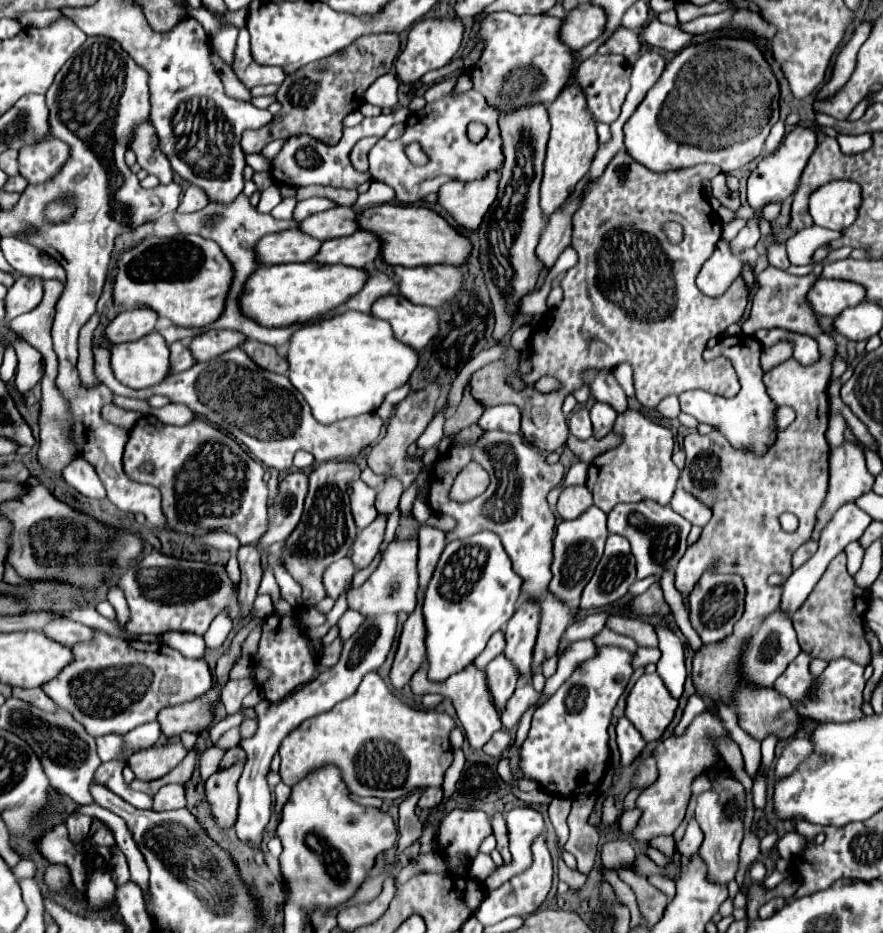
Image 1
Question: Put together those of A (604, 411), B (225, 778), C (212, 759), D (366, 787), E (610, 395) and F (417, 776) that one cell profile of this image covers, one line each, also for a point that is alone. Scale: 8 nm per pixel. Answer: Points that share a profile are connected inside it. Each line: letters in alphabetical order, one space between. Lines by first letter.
A
B
C
D F
E

